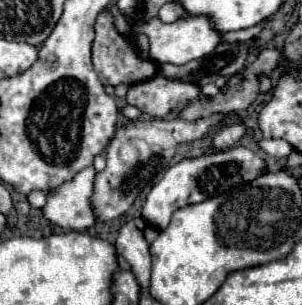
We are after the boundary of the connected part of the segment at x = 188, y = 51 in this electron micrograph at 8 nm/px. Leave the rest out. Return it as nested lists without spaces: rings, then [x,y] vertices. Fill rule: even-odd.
[[[154,17],[154,19],[138,23],[136,27],[138,27],[138,31],[148,35],[150,59],[156,63],[184,65],[188,61],[194,61],[194,59],[200,59],[200,57],[212,53],[212,49],[216,49],[216,45],[220,43],[220,33],[210,27],[210,21],[206,17],[184,17],[184,19],[178,19],[168,25],[162,23],[158,17]]]

